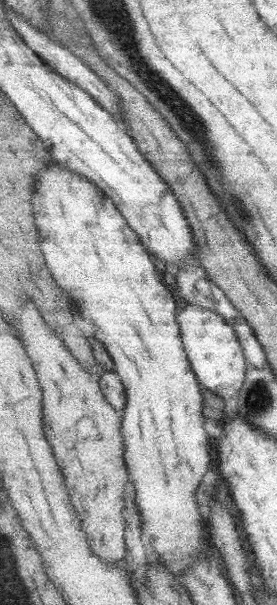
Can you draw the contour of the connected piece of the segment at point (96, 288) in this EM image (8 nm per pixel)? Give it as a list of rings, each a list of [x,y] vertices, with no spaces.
[[[57,162],[54,166],[46,168],[43,171],[43,176],[39,178],[37,182],[37,190],[35,190],[35,200],[33,200],[37,212],[37,228],[41,232],[41,248],[45,252],[45,258],[47,258],[47,264],[49,268],[53,270],[53,276],[57,280],[57,284],[61,284],[61,288],[65,288],[69,292],[69,296],[75,300],[75,304],[81,308],[83,316],[87,318],[95,318],[95,338],[99,338],[114,362],[114,369],[117,374],[121,377],[123,384],[126,388],[127,393],[127,404],[124,408],[123,416],[123,428],[122,432],[124,435],[125,454],[124,459],[128,465],[128,473],[132,479],[132,483],[135,486],[135,503],[137,503],[137,509],[141,513],[141,519],[143,519],[143,529],[148,531],[152,536],[150,545],[153,549],[153,555],[157,560],[161,561],[168,570],[173,571],[179,578],[182,570],[188,568],[188,562],[197,559],[199,555],[203,555],[204,550],[209,550],[210,535],[207,532],[205,526],[203,510],[201,506],[197,504],[197,486],[201,486],[203,478],[207,476],[207,472],[211,470],[211,443],[213,438],[207,434],[205,430],[205,422],[203,422],[204,416],[204,392],[202,391],[202,385],[197,378],[196,372],[193,370],[191,361],[186,351],[184,340],[182,339],[181,327],[178,321],[179,306],[177,306],[177,300],[173,298],[173,294],[169,292],[170,286],[163,281],[157,279],[157,266],[153,264],[153,258],[151,253],[148,251],[146,246],[140,241],[140,236],[135,232],[128,223],[128,220],[121,214],[118,206],[113,202],[112,198],[109,198],[96,184],[93,184],[91,180],[71,172],[68,168],[63,168]]]

